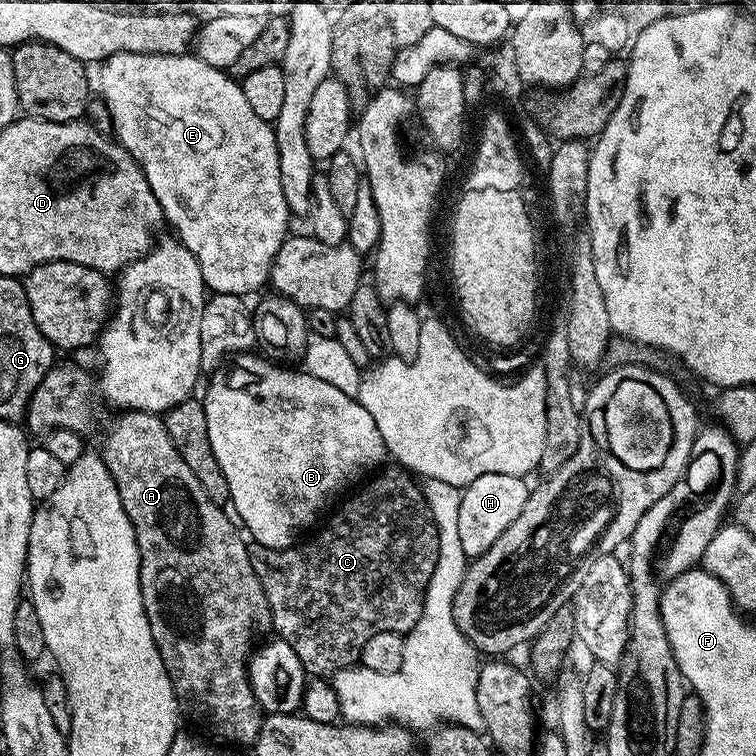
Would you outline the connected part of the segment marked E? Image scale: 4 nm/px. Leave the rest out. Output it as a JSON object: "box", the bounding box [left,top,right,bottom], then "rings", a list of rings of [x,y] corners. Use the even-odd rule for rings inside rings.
{"box":[99,53,290,298],"rings":[[[116,53],[109,57],[107,60],[103,61],[99,65],[100,69],[100,92],[104,97],[102,97],[102,103],[108,110],[110,117],[111,127],[116,127],[115,135],[118,137],[119,143],[128,146],[130,145],[130,151],[138,163],[140,168],[146,174],[146,182],[150,182],[150,190],[154,190],[154,198],[158,198],[158,206],[162,206],[164,211],[164,219],[166,221],[167,227],[173,228],[175,235],[178,237],[181,244],[186,246],[186,250],[190,250],[190,254],[194,254],[194,258],[198,262],[198,266],[202,270],[202,278],[204,279],[205,289],[209,293],[215,294],[221,292],[222,294],[234,294],[235,296],[244,298],[247,297],[247,292],[256,292],[259,290],[263,284],[267,285],[269,283],[270,277],[272,275],[272,263],[274,258],[278,254],[278,250],[282,246],[282,242],[288,239],[290,235],[290,229],[288,229],[288,220],[290,221],[290,213],[288,207],[286,206],[286,197],[282,194],[282,174],[278,170],[278,142],[276,141],[276,130],[275,127],[269,121],[258,118],[258,114],[254,114],[254,109],[246,103],[246,94],[242,94],[240,89],[241,81],[233,80],[231,76],[228,75],[227,71],[210,66],[206,62],[202,62],[195,56],[195,54],[187,54],[184,56],[167,56],[166,54],[152,54],[152,53]]]}

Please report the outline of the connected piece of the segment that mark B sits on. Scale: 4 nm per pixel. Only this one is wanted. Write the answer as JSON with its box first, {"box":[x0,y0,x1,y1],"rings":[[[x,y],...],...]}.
{"box":[202,354,388,549],"rings":[[[240,354],[237,355],[227,367],[217,371],[215,375],[209,379],[213,380],[209,382],[208,389],[205,390],[204,396],[202,395],[202,403],[206,412],[206,434],[210,434],[210,447],[214,457],[218,460],[219,466],[222,468],[222,472],[226,476],[227,485],[230,488],[229,498],[231,511],[234,513],[235,519],[242,525],[243,531],[247,533],[249,537],[251,537],[250,535],[253,536],[251,539],[255,541],[255,543],[270,548],[281,549],[293,547],[293,545],[301,539],[300,531],[302,531],[303,528],[310,527],[311,524],[319,518],[320,512],[325,511],[324,513],[327,513],[349,489],[359,485],[373,470],[379,469],[381,465],[385,463],[383,460],[386,460],[388,456],[386,446],[382,442],[384,429],[381,421],[377,419],[369,408],[363,408],[357,397],[342,394],[342,390],[338,390],[334,386],[329,386],[328,383],[322,382],[322,378],[314,378],[306,371],[297,370],[297,372],[295,372],[296,370],[297,369],[292,366],[281,366],[279,363],[273,362],[260,354]]]}

